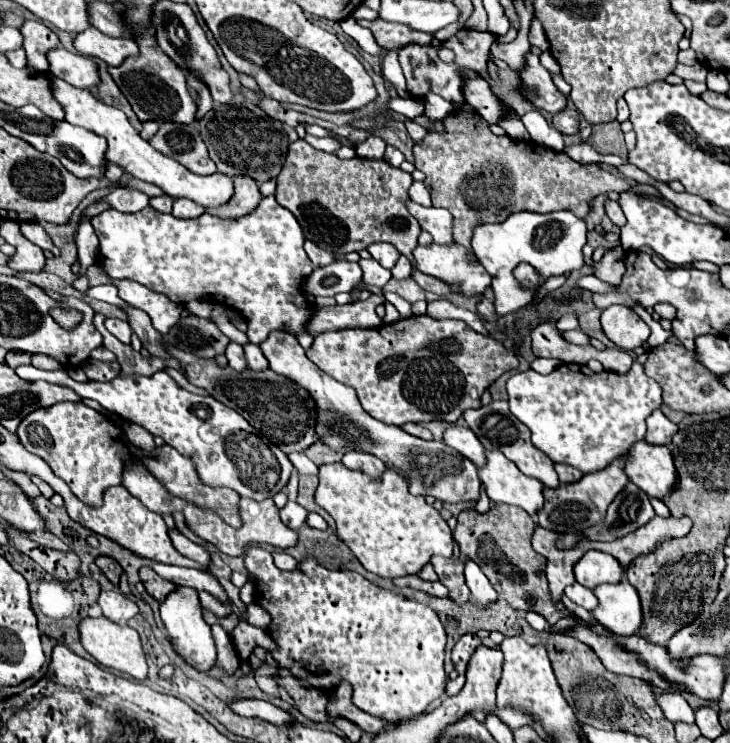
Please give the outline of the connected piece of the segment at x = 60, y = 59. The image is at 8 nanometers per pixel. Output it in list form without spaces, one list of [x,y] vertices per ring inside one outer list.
[[[58,47],[48,53],[48,61],[52,73],[56,73],[60,79],[78,88],[90,89],[100,85],[98,65],[90,58],[78,53],[70,53],[64,47]]]

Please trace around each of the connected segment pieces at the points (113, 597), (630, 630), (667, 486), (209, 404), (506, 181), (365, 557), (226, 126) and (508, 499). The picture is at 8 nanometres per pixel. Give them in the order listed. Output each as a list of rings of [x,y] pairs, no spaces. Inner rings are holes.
[[[118,589],[102,591],[98,597],[98,605],[104,611],[104,617],[114,623],[126,623],[128,619],[138,615],[138,605]]]
[[[624,579],[616,585],[594,589],[598,607],[592,611],[596,621],[616,635],[634,635],[642,627],[642,607],[638,591]]]
[[[638,441],[628,451],[628,457],[626,473],[630,481],[634,481],[644,493],[662,499],[676,491],[680,477],[668,447],[656,447],[648,445],[646,441]]]
[[[30,365],[18,367],[16,373],[26,381],[44,379],[48,383],[72,387],[80,397],[96,399],[102,407],[118,413],[126,421],[142,425],[152,435],[160,435],[168,445],[178,449],[194,463],[196,473],[204,485],[230,487],[242,497],[264,501],[282,491],[290,479],[292,463],[288,457],[274,443],[266,443],[266,449],[264,445],[256,445],[256,441],[264,443],[266,439],[260,439],[260,433],[240,413],[222,405],[210,395],[194,395],[178,387],[178,383],[166,371],[158,371],[150,377],[120,375],[108,383],[78,383],[68,375],[66,369],[45,371]]]
[[[450,113],[444,119],[444,125],[448,129],[446,135],[428,133],[420,143],[414,145],[414,159],[416,159],[414,165],[426,175],[424,183],[432,195],[432,203],[436,207],[446,207],[454,215],[454,237],[456,237],[456,243],[466,247],[468,257],[476,259],[470,241],[478,225],[500,223],[516,211],[548,213],[556,209],[572,209],[578,217],[586,217],[590,211],[588,201],[592,197],[598,197],[610,191],[622,193],[630,189],[630,185],[624,179],[620,179],[618,175],[598,165],[580,165],[572,161],[568,155],[546,149],[534,141],[512,141],[510,137],[496,137],[488,129],[488,123],[478,123],[470,115]]]
[[[330,463],[318,467],[320,485],[316,489],[316,503],[324,507],[336,521],[338,537],[352,549],[356,559],[370,571],[380,577],[400,577],[414,575],[420,567],[424,567],[432,555],[452,557],[452,533],[440,513],[424,501],[424,497],[412,497],[408,493],[408,483],[396,471],[386,469],[380,483],[372,481],[368,475],[360,471],[346,469],[342,463]]]
[[[238,97],[238,105],[218,105],[200,119],[200,133],[218,171],[226,175],[248,175],[258,183],[278,177],[288,153],[288,135],[284,123],[268,117],[260,107]]]
[[[486,451],[486,457],[488,461],[478,469],[478,475],[486,485],[490,501],[520,507],[534,517],[544,507],[544,485],[538,479],[520,473],[520,469],[500,451]]]

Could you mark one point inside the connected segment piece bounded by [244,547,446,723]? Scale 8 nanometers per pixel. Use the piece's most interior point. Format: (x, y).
(331, 626)

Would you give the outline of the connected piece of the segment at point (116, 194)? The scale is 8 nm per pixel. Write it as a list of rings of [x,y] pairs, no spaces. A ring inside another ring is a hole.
[[[118,187],[114,189],[110,195],[104,197],[104,201],[118,209],[118,211],[124,211],[124,213],[134,213],[134,211],[140,211],[148,205],[150,197],[145,193],[140,193],[140,191],[128,191],[124,187]]]

